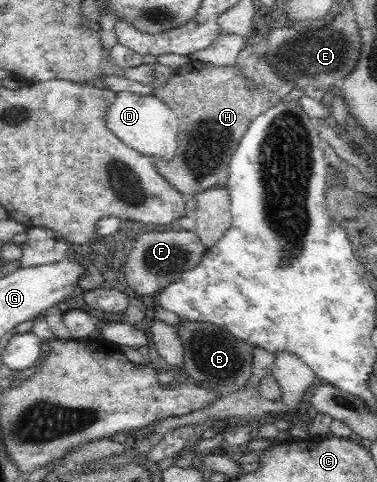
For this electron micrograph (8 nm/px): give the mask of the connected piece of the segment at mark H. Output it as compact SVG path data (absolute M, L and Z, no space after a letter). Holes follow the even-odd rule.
M246 45L238 56L240 72L217 68L212 64L192 61L175 70L168 84L154 88L154 97L161 99L176 113L179 144L172 160L152 158L158 174L182 196L204 192L216 185L224 185L229 173L229 162L251 122L291 90L292 81L283 81L274 73L263 55ZM244 78L257 82L255 91L244 87Z

